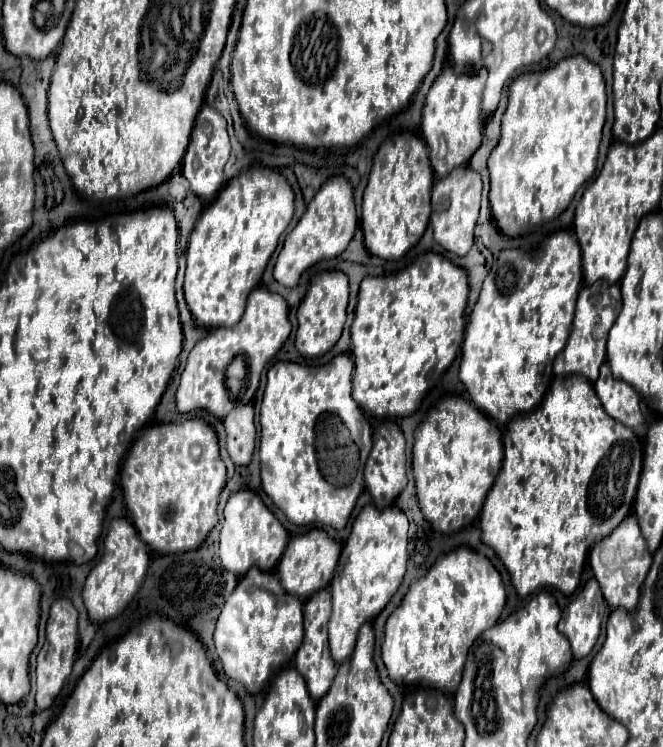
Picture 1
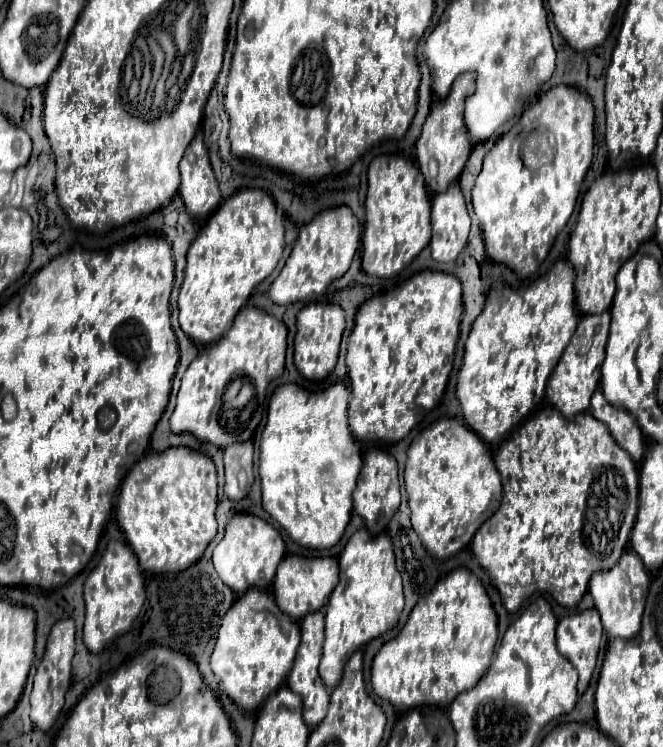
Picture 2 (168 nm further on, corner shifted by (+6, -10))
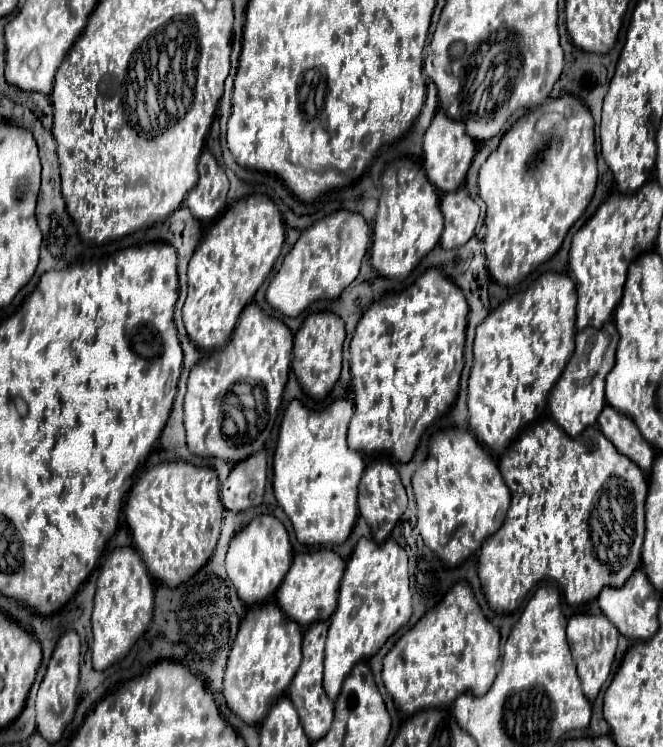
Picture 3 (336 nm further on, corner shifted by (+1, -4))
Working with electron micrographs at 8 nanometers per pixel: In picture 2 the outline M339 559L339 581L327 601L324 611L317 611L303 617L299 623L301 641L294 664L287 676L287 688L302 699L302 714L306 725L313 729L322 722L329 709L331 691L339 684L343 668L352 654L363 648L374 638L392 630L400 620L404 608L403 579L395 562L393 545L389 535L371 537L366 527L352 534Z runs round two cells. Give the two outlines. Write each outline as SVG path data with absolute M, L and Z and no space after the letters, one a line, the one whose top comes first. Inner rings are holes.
M363 527L352 534L338 559L339 581L324 609L325 640L318 666L322 682L329 691L341 681L343 668L356 650L398 624L405 605L403 579L396 567L389 535L371 537Z
M317 611L303 617L299 623L301 641L298 646L294 664L287 676L287 688L302 699L302 714L306 725L313 729L322 722L329 709L331 691L326 688L319 675L318 666L321 664L323 643L325 640L325 613Z

